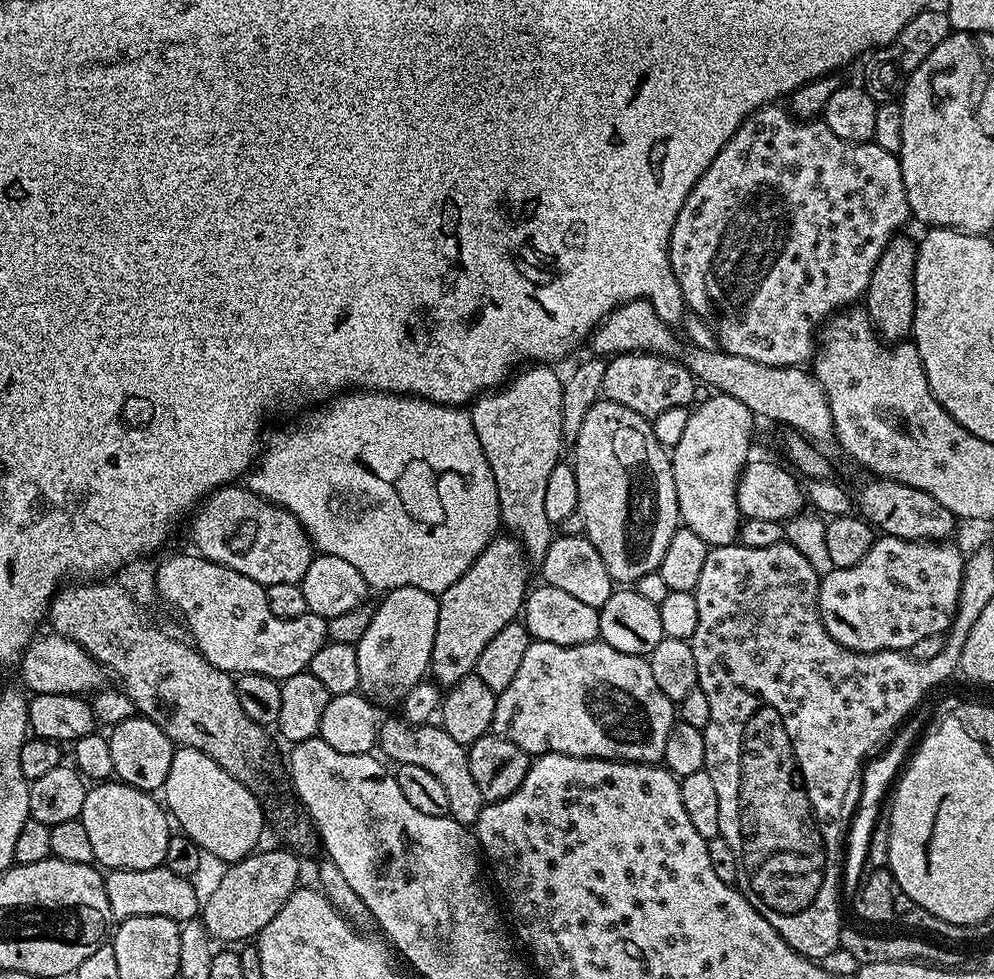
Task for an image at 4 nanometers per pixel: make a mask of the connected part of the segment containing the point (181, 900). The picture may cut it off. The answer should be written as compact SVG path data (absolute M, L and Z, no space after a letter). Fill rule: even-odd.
M117 868L104 876L106 898L117 921L131 916L161 916L177 922L197 919L202 903L195 894L191 879L174 874L174 870L151 868L150 870L122 870Z

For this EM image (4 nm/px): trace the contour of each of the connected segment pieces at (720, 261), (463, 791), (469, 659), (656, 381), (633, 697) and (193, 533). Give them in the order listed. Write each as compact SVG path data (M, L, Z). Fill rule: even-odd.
M773 102L759 108L752 116L738 126L738 130L718 150L714 162L698 178L694 190L682 202L682 210L678 210L678 218L674 222L674 230L668 243L670 266L674 270L674 278L678 278L678 286L684 295L687 311L694 316L700 316L714 330L719 351L738 354L738 358L750 358L754 362L762 362L766 366L791 368L804 366L813 359L814 337L818 329L833 314L855 305L856 300L868 291L870 274L874 274L874 266L878 266L878 258L882 258L882 250L892 237L901 231L904 223L910 220L906 186L902 182L902 166L897 153L882 150L875 142L855 144L846 142L830 130L823 119L798 120L787 107Z
M403 718L388 720L385 724L383 721L378 728L378 748L379 751L385 752L383 755L389 761L396 760L397 765L422 766L422 770L434 774L434 778L438 778L438 783L446 789L446 798L450 801L448 815L462 825L475 825L486 802L482 798L482 793L478 791L474 777L470 775L467 747L454 742L454 738L450 738L450 734L446 734L444 728L432 722L409 724Z
M498 534L478 554L478 558L450 586L439 593L438 630L434 630L434 650L430 665L431 677L440 686L451 686L462 678L473 675L482 649L490 638L502 630L502 626L513 623L521 615L525 599L530 591L528 584L527 557L510 534Z
M623 352L620 356L611 357L606 363L606 375L602 377L600 387L603 399L618 402L618 406L627 406L634 414L642 414L649 418L657 418L663 412L672 412L675 408L684 408L696 396L698 381L676 360L665 356L656 356L652 352Z
M601 639L591 640L582 646L554 646L554 642L532 640L526 654L522 657L522 666L518 666L517 674L510 681L510 686L506 686L506 690L502 690L496 697L494 732L498 736L507 736L510 742L514 742L522 751L533 757L543 756L546 752L557 752L567 756L598 758L599 760L629 760L631 764L660 764L664 759L666 738L670 738L670 730L677 716L674 701L666 698L662 690L658 690L658 682L654 682L654 673L650 671L645 657L622 654L622 650L614 650L614 646L605 644Z
M240 484L216 488L210 495L205 496L193 511L189 522L190 536L195 546L193 549L199 555L215 564L236 570L246 578L253 578L254 582L264 587L279 583L299 584L316 555L312 541L296 516Z

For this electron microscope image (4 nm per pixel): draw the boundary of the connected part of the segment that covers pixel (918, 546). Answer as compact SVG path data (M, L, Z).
M881 535L862 562L849 568L832 568L821 575L816 605L820 607L820 617L830 638L855 652L898 652L911 650L914 642L921 638L944 636L956 616L965 557L952 542L903 540Z

